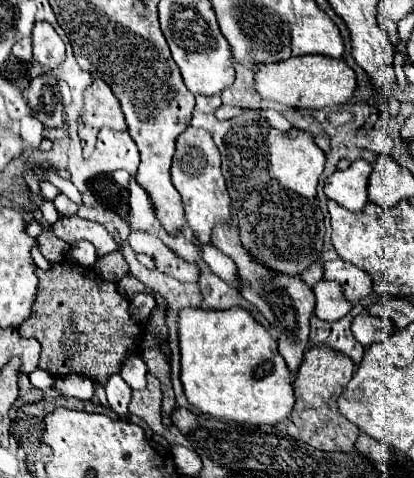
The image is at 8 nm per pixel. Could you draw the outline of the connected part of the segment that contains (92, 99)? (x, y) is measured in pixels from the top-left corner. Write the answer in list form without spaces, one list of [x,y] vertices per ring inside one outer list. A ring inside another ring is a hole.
[[[95,79],[85,93],[85,107],[79,119],[79,135],[83,141],[93,141],[101,127],[127,131],[119,99],[111,93],[111,87],[105,81]]]

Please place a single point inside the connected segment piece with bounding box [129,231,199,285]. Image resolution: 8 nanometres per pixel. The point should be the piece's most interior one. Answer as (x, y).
(165, 260)

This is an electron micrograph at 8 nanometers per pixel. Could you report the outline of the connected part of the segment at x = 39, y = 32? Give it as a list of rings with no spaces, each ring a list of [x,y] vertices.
[[[37,21],[33,27],[33,59],[45,69],[57,69],[65,59],[65,43],[47,21]]]

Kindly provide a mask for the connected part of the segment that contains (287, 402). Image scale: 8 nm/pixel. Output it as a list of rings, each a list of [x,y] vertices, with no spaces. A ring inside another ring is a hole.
[[[183,309],[179,313],[179,347],[181,347],[181,381],[185,397],[201,413],[215,419],[227,419],[249,425],[277,425],[289,419],[295,407],[293,373],[287,369],[283,357],[277,351],[277,341],[271,333],[255,321],[247,309],[227,311],[205,311],[205,309]]]

